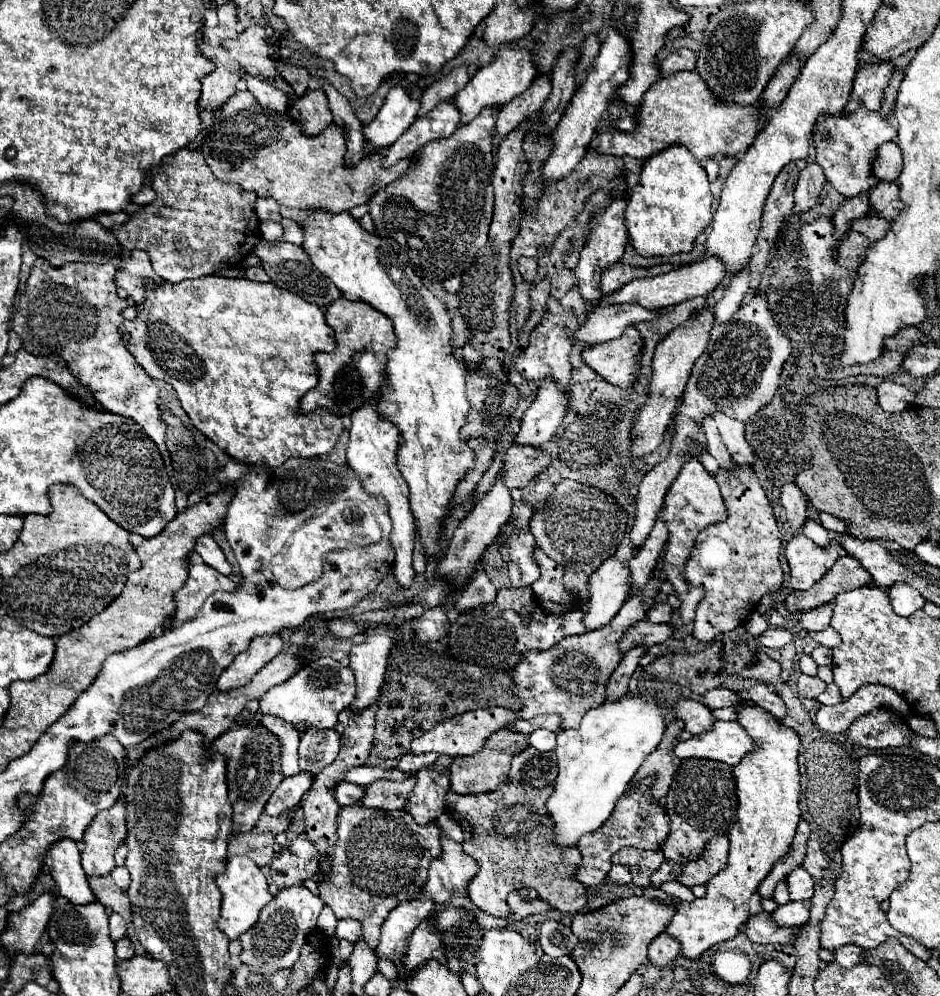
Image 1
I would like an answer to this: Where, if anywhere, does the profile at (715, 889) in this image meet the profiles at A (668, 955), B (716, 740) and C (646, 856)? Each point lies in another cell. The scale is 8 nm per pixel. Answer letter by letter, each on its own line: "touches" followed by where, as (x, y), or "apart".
A: touches (673, 939)
B: touches (749, 737)
C: apart

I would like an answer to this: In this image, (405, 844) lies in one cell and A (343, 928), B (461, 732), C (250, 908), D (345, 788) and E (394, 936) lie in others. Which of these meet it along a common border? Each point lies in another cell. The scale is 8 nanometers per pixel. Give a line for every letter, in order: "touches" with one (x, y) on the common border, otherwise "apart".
A: touches (357, 921)
B: apart
C: apart
D: touches (349, 805)
E: touches (389, 913)

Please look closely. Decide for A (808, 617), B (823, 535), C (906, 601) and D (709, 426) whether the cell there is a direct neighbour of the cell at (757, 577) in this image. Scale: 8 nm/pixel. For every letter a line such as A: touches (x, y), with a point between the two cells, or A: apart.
A: apart
B: apart
C: apart
D: touches (726, 467)

